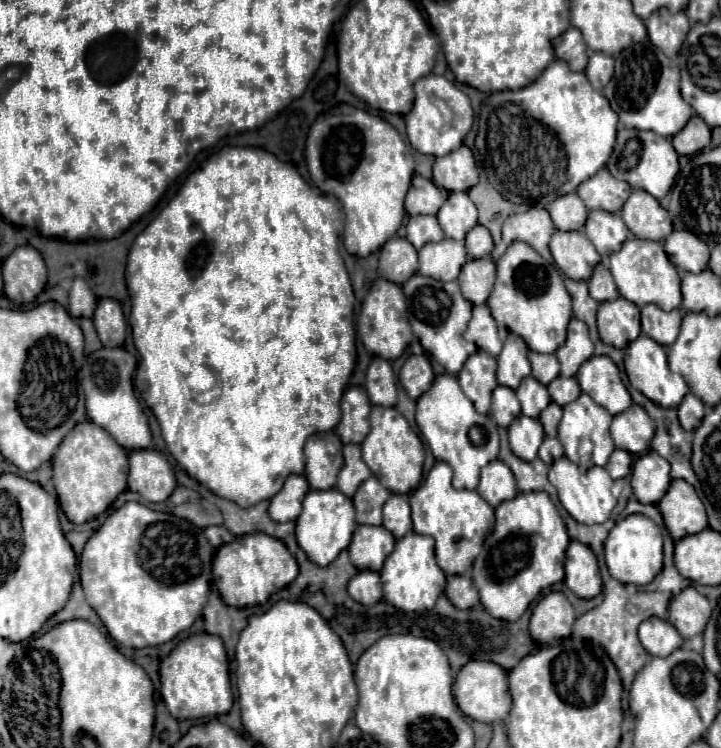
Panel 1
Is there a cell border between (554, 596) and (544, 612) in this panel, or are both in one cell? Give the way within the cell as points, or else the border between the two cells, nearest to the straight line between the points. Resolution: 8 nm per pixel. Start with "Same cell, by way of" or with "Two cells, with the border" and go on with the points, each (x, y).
Same cell, by way of (548, 604)

